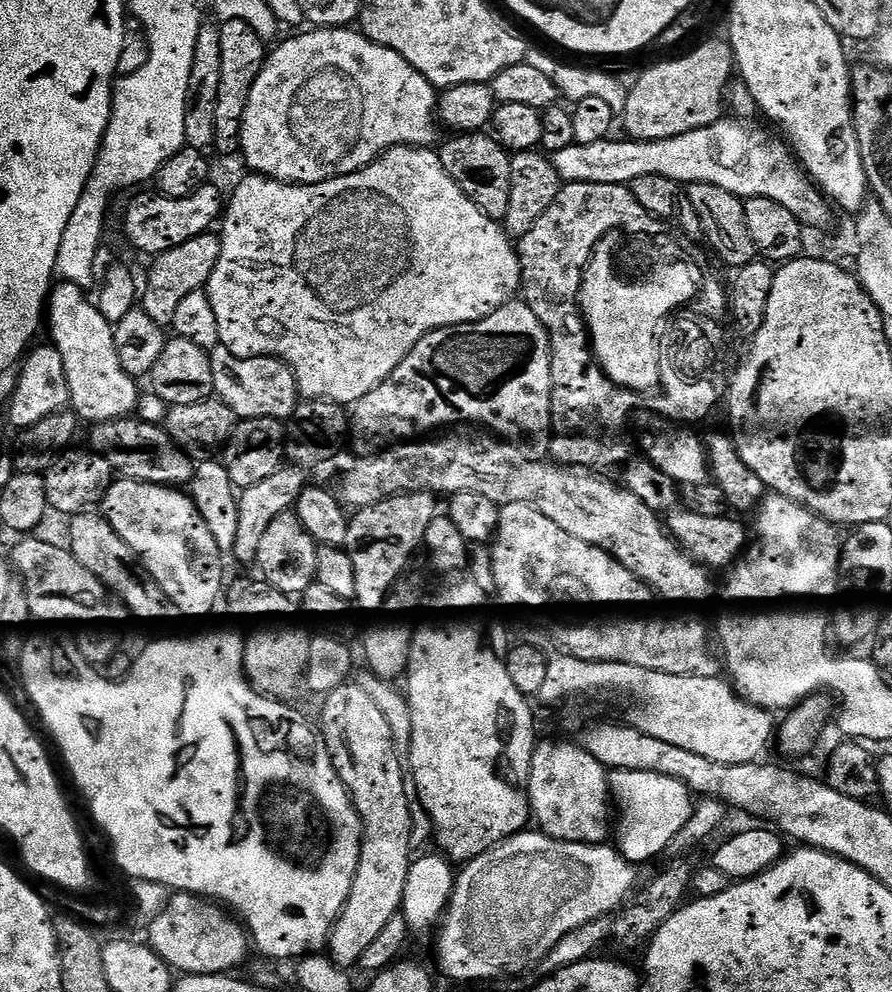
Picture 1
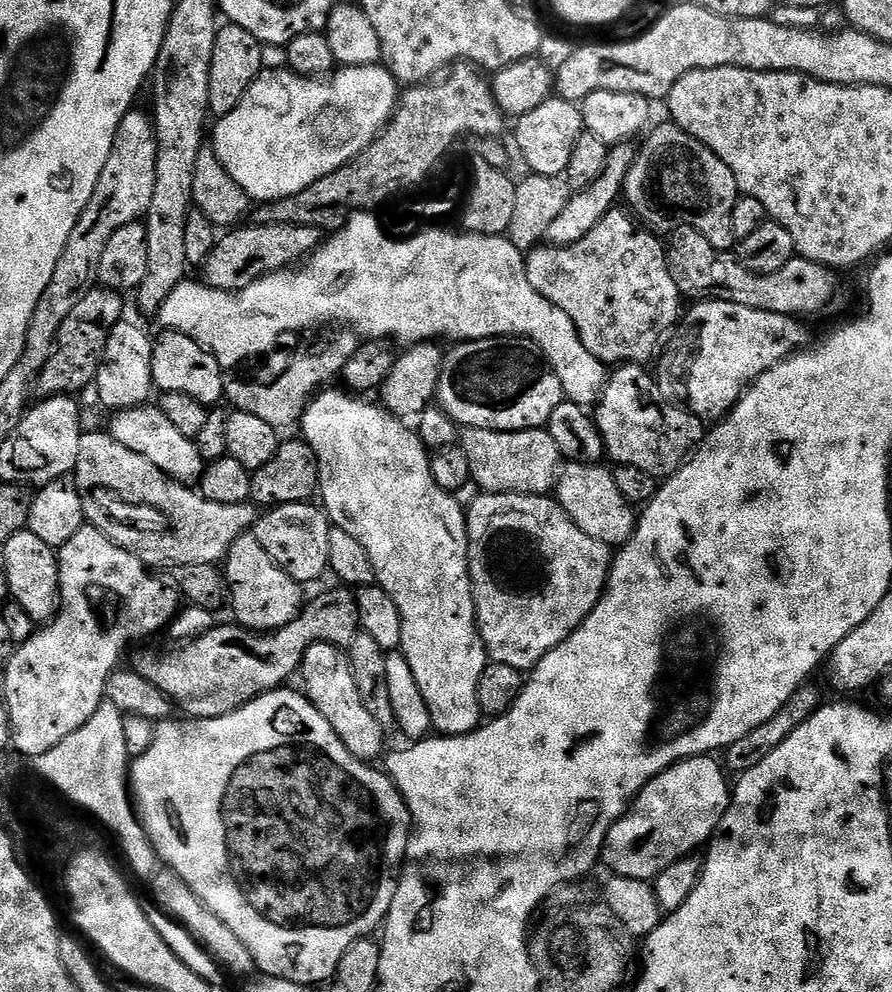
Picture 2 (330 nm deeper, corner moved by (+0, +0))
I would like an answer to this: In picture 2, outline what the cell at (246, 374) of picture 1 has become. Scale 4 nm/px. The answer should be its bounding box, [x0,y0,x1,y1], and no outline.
[224,326,362,430]

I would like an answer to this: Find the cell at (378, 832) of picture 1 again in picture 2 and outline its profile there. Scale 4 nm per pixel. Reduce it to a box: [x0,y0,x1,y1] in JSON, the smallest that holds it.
[299,644,386,762]

